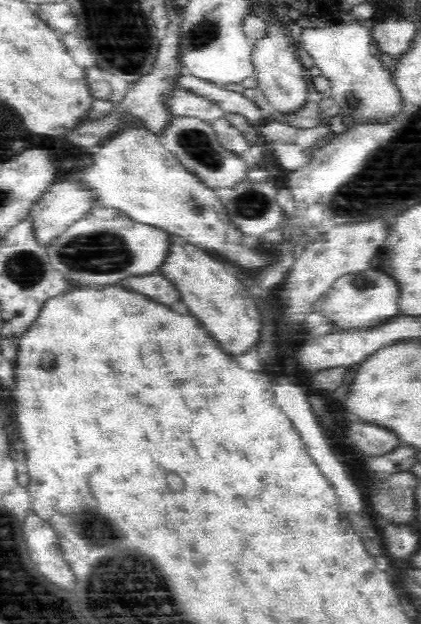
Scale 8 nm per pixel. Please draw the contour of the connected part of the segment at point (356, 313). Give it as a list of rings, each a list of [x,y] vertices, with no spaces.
[[[366,269],[342,275],[322,297],[322,305],[318,307],[322,315],[332,319],[342,329],[366,329],[366,327],[378,327],[386,323],[390,317],[396,317],[400,311],[400,284],[392,275],[386,275],[382,271]]]

